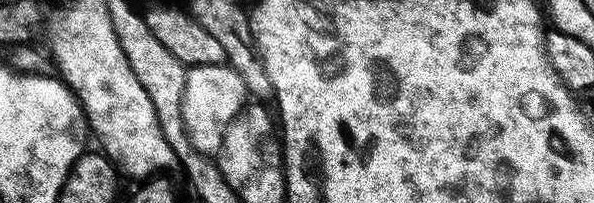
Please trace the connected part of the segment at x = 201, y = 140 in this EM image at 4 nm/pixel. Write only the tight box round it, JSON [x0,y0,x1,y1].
[183,64,248,155]

